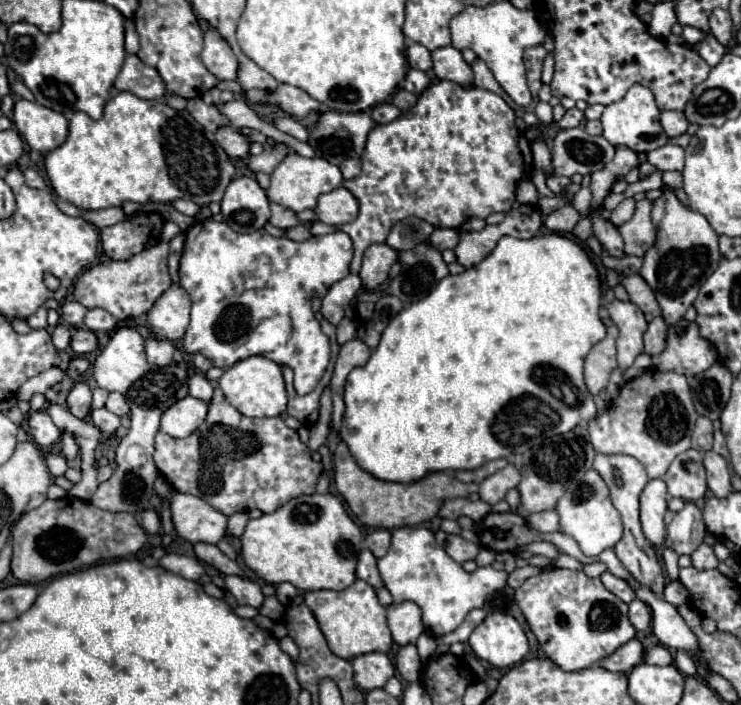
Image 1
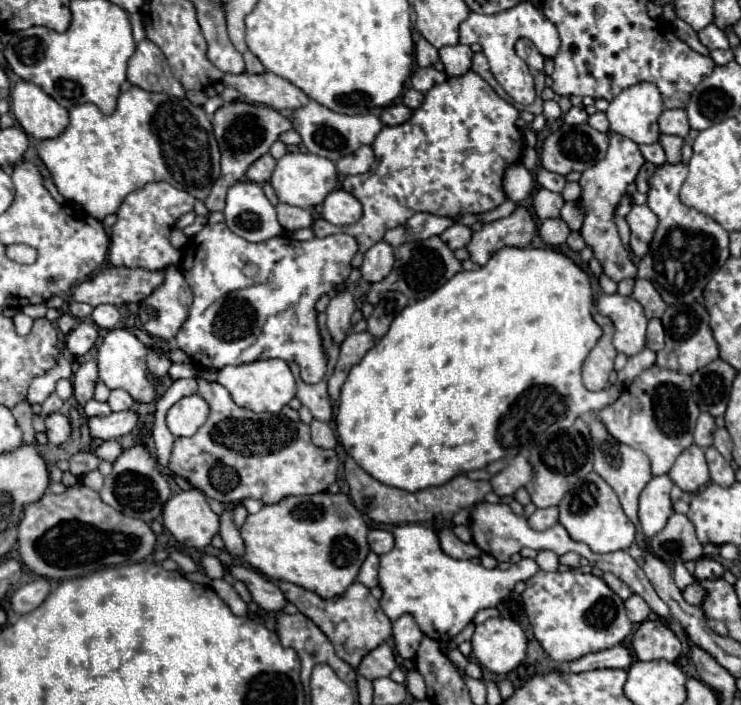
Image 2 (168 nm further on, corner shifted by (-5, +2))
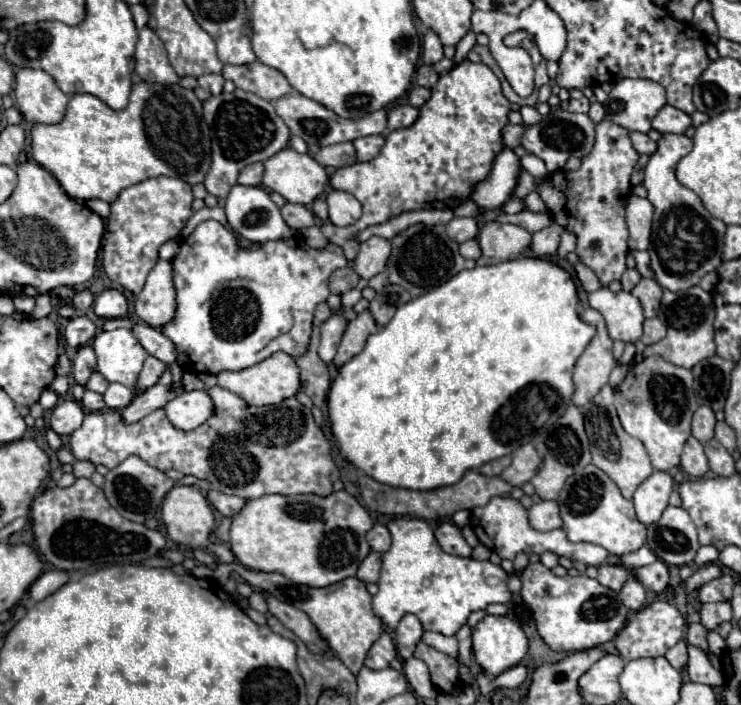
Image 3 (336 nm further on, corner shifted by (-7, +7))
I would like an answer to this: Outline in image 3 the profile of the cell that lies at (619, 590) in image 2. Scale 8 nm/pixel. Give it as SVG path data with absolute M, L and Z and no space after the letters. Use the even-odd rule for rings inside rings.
M602 566L598 568L598 582L612 588L614 592L620 592L620 588L628 582L630 574L626 572L626 568L620 566Z

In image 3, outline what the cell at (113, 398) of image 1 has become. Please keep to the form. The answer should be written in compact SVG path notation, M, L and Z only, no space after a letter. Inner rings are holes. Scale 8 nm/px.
M110 384L108 390L104 392L104 402L112 410L122 410L126 408L134 398L134 390L122 386L122 384Z

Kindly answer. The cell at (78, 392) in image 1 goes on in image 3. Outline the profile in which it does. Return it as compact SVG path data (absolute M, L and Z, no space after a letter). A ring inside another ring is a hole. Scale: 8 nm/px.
M82 346L78 350L78 356L76 360L72 362L72 376L74 380L80 384L80 386L86 386L88 378L92 376L92 372L96 370L96 354L94 354L94 348L92 346Z

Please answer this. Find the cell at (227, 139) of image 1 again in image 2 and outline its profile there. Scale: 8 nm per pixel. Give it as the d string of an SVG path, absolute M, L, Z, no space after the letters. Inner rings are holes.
M232 101L228 105L222 105L214 115L212 115L212 127L214 127L214 137L218 141L222 159L222 173L216 179L216 183L212 185L204 205L208 207L210 213L214 211L224 211L224 193L240 181L240 177L246 173L246 169L260 159L262 155L266 155L270 151L270 147L276 143L276 139L280 137L280 133L292 129L290 119L286 119L284 115L280 115L276 109L270 109L266 105L254 105L254 103L246 103L246 101Z

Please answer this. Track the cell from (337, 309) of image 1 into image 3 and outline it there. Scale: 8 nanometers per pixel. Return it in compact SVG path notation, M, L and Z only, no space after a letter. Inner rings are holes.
M344 310L334 312L322 326L322 338L320 338L320 348L318 354L320 358L330 364L332 358L336 356L338 344L340 344L340 336L344 334L344 328L348 328L348 320L344 318Z

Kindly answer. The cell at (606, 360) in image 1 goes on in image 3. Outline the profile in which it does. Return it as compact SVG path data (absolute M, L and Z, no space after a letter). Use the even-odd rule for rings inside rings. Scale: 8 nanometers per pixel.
M584 308L580 316L582 320L594 324L598 332L574 366L576 392L572 396L572 402L576 406L584 406L588 400L592 400L592 396L596 396L596 392L608 384L608 376L616 366L616 360L612 356L612 338L608 336L606 322L600 312L594 308Z

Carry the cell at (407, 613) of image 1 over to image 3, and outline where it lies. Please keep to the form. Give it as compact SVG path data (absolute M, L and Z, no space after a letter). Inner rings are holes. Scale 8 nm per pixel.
M406 614L400 620L400 624L396 628L396 648L404 660L408 660L414 654L416 644L422 638L422 632L424 632L424 628L414 614Z

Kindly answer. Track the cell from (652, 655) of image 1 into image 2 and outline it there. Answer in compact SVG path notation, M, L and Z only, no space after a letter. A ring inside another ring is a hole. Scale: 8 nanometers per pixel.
M662 619L644 621L632 635L630 649L640 661L666 659L676 661L680 655L680 639Z

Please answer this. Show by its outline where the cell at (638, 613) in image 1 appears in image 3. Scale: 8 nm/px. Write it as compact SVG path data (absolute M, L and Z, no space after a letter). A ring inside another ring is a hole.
M630 578L630 580L624 584L624 588L620 590L620 598L622 598L622 604L624 604L628 610L638 612L638 610L644 606L644 602L646 602L646 588L644 588L638 580Z

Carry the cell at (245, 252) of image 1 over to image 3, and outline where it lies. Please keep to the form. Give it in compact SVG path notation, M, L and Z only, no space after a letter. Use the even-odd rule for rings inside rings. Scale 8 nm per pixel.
M206 220L180 244L180 252L172 260L178 314L162 332L176 344L178 352L184 354L184 368L198 374L242 370L277 351L297 358L307 350L316 304L326 302L330 296L330 274L346 264L344 250L332 242L318 250L308 248L306 242L296 236L264 242L254 250L246 250L226 226L216 220Z

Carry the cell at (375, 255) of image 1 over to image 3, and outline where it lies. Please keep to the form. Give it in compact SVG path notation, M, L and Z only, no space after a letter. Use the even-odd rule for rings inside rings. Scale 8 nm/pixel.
M370 236L366 242L362 242L360 252L354 258L354 270L360 274L360 278L368 280L380 274L390 258L390 248L390 242L380 236Z

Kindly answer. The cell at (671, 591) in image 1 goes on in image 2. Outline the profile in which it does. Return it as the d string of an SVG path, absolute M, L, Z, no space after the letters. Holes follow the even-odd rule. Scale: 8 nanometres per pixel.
M692 583L690 587L684 589L684 599L686 599L690 605L702 605L704 595L706 595L706 591L704 591L704 587L702 587L700 583Z

